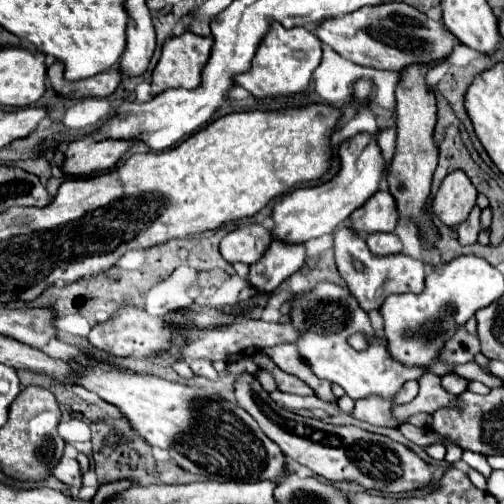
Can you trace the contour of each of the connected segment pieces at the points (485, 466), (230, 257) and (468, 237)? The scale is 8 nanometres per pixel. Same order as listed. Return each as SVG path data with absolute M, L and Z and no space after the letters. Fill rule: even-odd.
M464 452L464 456L462 456L462 460L470 466L470 468L476 468L482 476L490 476L490 472L492 472L492 468L490 468L490 464L486 462L486 456L480 456L480 454L472 454L472 452Z
M240 224L220 242L220 254L228 262L254 264L270 246L270 230L262 224Z
M476 206L476 208L470 212L468 220L458 226L458 242L460 242L462 246L476 244L478 232L480 232L480 208Z

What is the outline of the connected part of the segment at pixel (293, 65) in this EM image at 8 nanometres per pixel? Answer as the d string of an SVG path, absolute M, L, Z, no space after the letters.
M272 22L268 36L264 36L264 42L260 42L252 58L250 70L238 74L236 84L244 86L256 98L302 92L308 88L312 70L316 70L320 62L322 62L322 44L312 32L308 32L306 28L286 30L284 26L280 26L280 22Z

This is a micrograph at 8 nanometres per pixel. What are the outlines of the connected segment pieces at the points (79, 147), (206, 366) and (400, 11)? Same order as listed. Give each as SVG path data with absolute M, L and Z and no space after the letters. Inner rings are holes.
M90 138L74 140L68 144L66 152L68 162L64 164L64 174L78 174L78 176L88 176L92 170L102 172L114 168L114 164L120 160L120 156L130 148L132 142L120 142L120 140L104 140L104 142L94 142Z
M190 360L188 364L194 370L194 374L198 374L198 376L206 376L210 380L218 378L218 372L214 370L214 366L212 366L210 360Z
M402 2L364 6L342 18L324 20L316 30L316 36L340 56L360 66L380 70L404 70L412 64L440 62L450 58L454 46L460 44L442 22L430 20L426 14Z

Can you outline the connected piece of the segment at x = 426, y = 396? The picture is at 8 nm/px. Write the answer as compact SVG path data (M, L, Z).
M424 372L422 378L418 378L418 384L420 384L420 392L410 404L394 406L396 408L394 416L400 418L400 422L406 422L408 416L418 414L418 412L434 414L438 408L458 408L458 396L442 388L440 376L432 372Z

